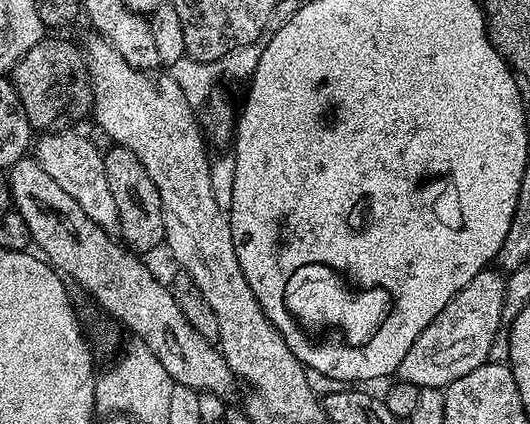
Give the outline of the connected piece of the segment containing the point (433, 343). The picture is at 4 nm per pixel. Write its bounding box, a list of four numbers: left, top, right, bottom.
[396,269,506,389]

